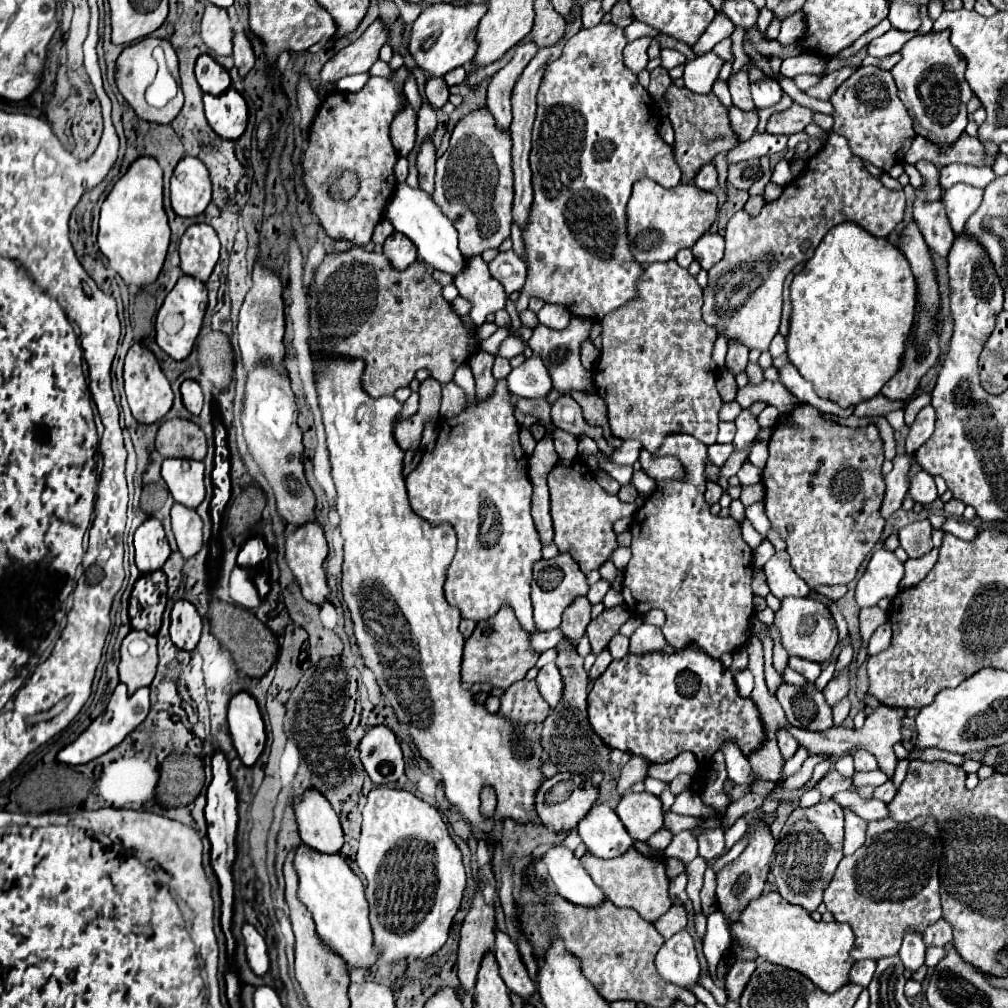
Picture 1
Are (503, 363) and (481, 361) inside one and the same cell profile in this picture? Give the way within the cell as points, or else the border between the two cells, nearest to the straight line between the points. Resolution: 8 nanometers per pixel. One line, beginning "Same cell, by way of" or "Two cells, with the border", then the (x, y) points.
Two cells, with the border (496, 356), (494, 366), (492, 369), (493, 376), (496, 379)

